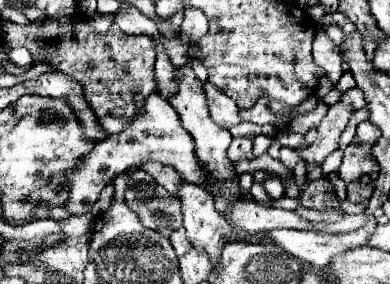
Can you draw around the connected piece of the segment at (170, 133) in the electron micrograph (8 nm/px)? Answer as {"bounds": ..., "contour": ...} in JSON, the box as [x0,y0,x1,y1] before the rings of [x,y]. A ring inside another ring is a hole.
{"bounds":[63,93,219,215],"contour":[[[155,93],[145,99],[143,111],[125,127],[123,133],[111,135],[109,139],[97,143],[93,151],[89,151],[89,155],[85,155],[85,159],[81,159],[81,163],[73,171],[65,171],[65,179],[67,179],[65,187],[71,193],[69,193],[69,199],[63,203],[63,207],[71,215],[89,213],[105,185],[109,185],[117,175],[125,173],[131,167],[139,169],[141,163],[147,163],[147,159],[173,167],[189,183],[205,187],[207,191],[213,191],[219,185],[213,179],[203,179],[203,171],[193,151],[193,137],[183,129],[181,121],[177,119],[177,111],[173,111],[173,107],[159,93]]]}

